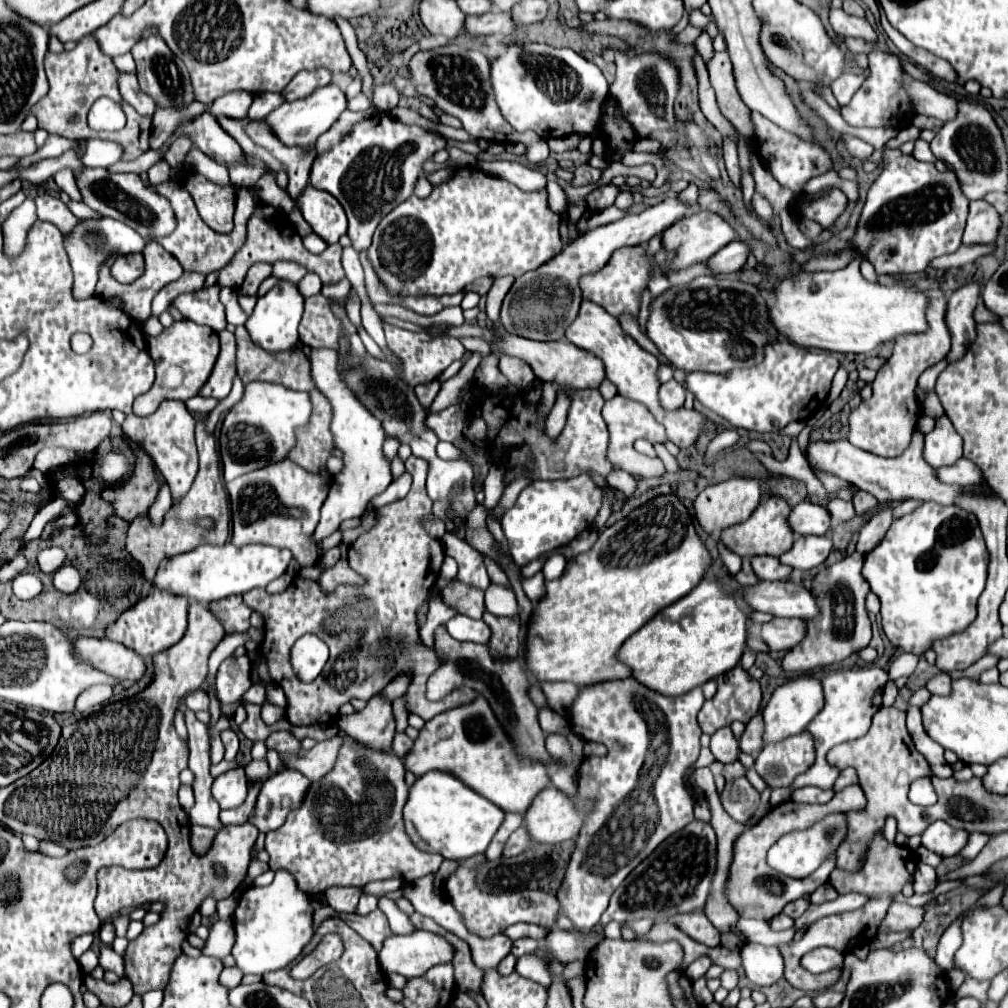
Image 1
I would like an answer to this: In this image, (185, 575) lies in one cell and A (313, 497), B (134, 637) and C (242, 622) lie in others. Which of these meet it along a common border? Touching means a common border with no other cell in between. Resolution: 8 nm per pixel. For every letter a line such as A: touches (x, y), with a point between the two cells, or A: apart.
A: touches (262, 544)
B: touches (173, 592)
C: touches (225, 597)

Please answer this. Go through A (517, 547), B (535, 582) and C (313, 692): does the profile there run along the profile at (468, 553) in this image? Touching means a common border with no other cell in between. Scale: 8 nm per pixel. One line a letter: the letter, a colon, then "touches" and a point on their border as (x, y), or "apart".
A: apart
B: apart
C: touches (443, 547)

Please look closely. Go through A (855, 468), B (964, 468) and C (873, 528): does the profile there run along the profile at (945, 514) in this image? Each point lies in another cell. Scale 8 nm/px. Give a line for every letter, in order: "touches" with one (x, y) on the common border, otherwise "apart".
A: touches (938, 503)
B: apart
C: touches (881, 540)

